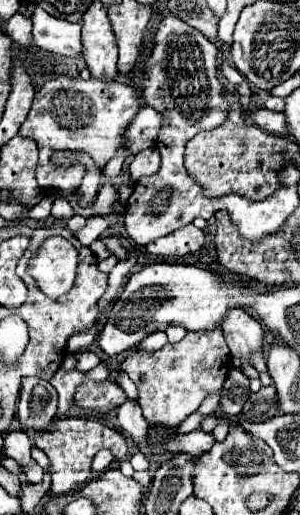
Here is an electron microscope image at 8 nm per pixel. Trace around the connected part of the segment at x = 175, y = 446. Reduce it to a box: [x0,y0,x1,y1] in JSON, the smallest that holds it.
[165,430,215,457]

